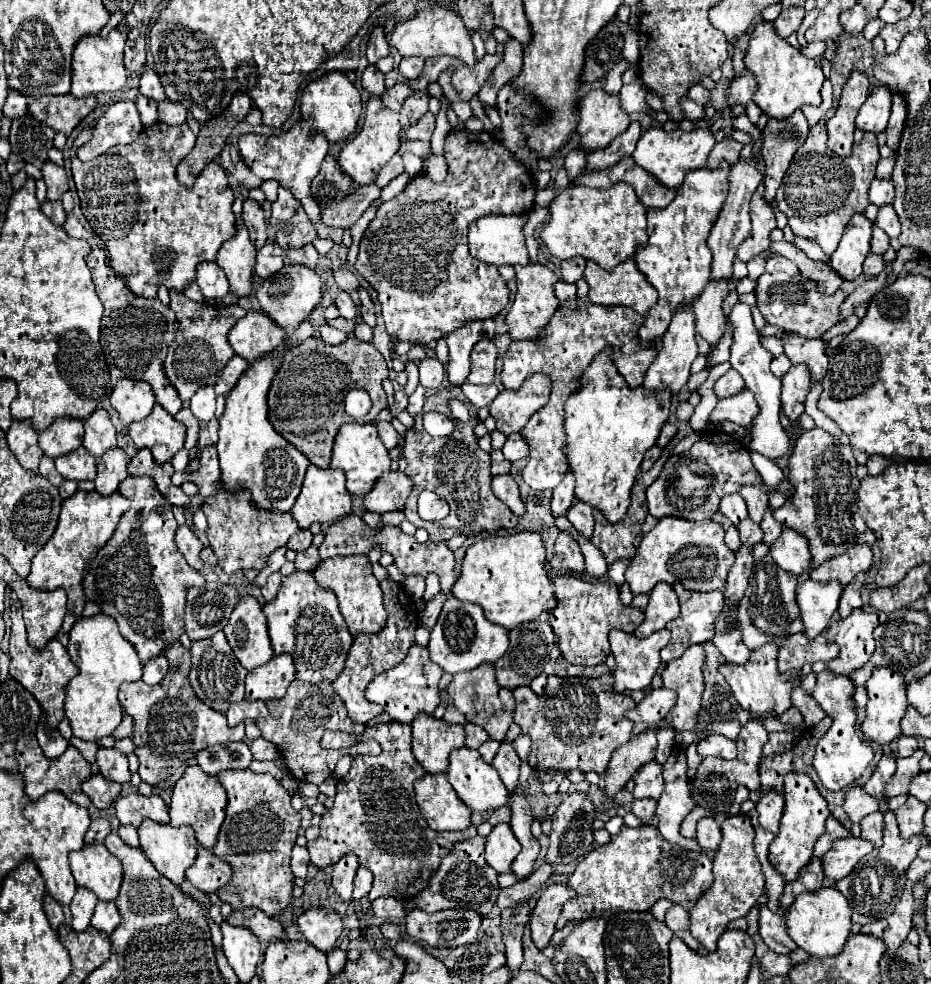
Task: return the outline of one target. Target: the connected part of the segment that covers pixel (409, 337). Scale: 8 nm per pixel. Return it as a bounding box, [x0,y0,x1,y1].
[354,131,536,343]

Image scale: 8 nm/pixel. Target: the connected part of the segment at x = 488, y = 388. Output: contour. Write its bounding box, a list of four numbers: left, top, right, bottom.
[462,383,498,407]

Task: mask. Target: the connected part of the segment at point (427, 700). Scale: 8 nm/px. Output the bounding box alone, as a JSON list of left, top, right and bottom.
[366,645,444,723]

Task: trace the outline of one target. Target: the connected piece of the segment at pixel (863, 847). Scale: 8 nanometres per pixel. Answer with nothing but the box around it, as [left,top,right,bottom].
[822,837,874,885]

